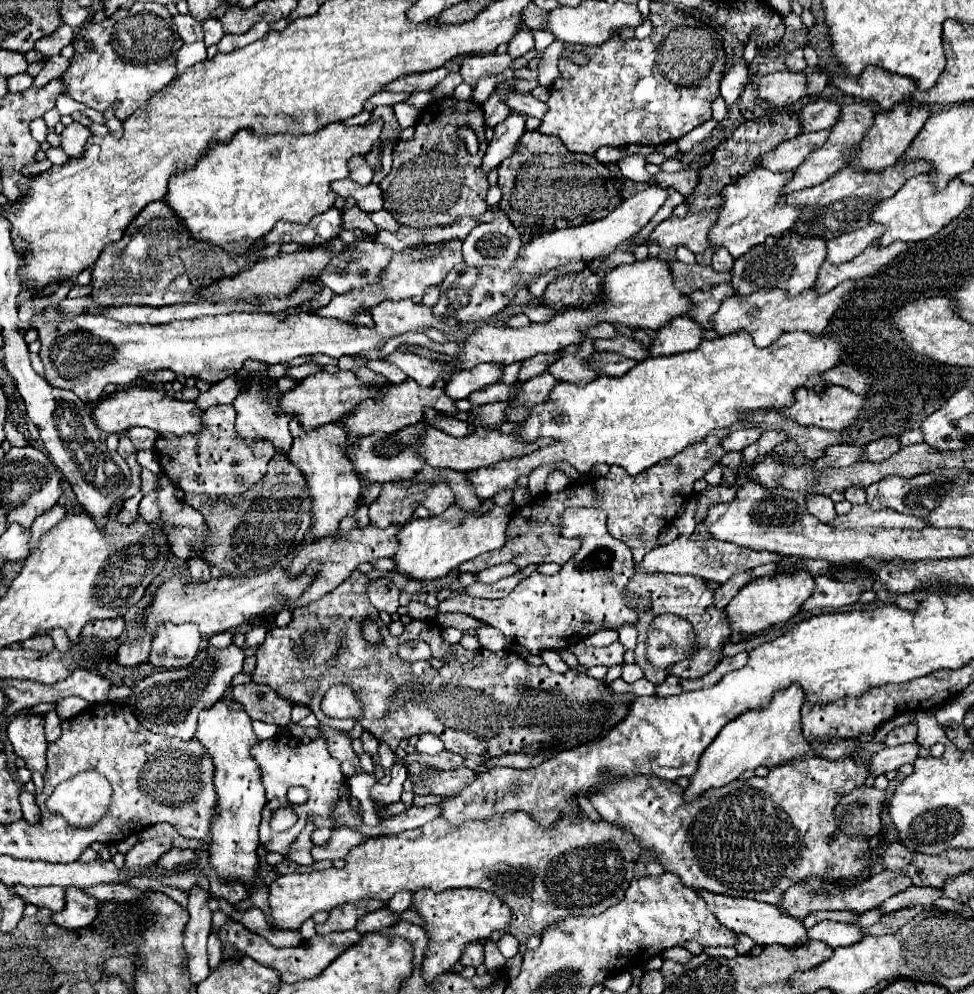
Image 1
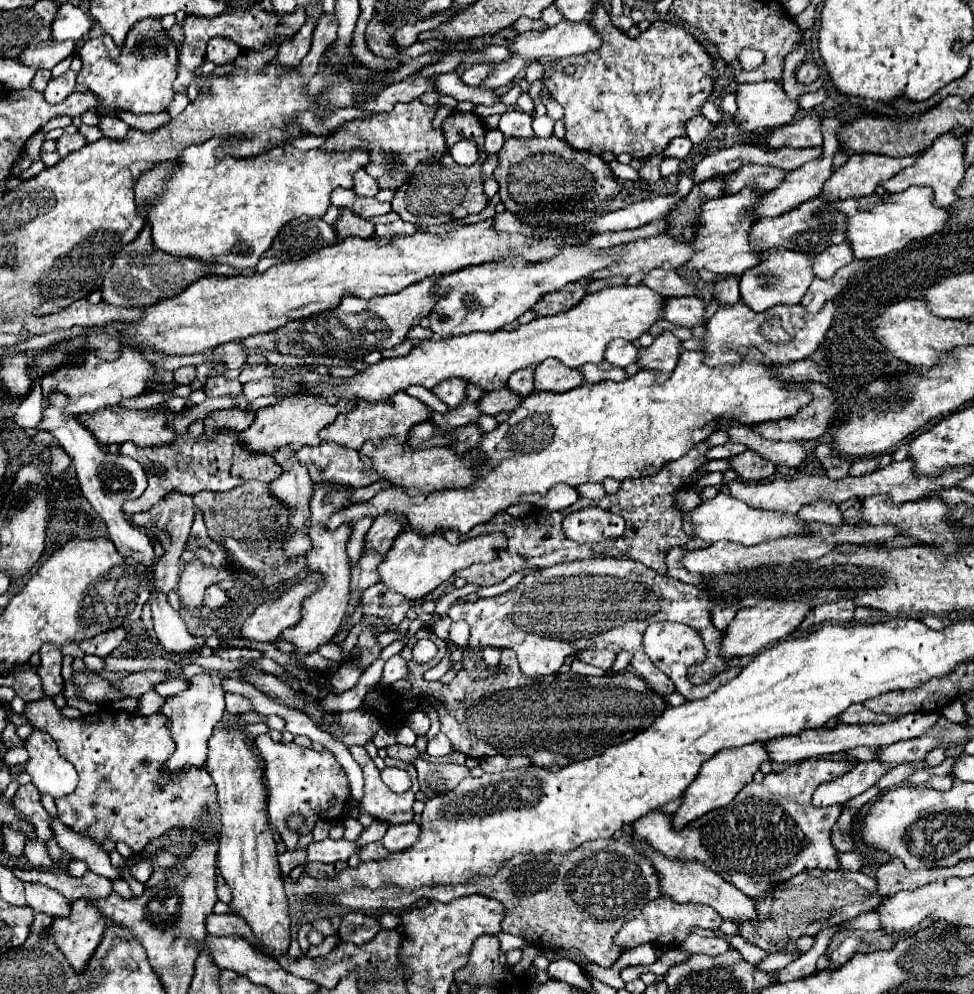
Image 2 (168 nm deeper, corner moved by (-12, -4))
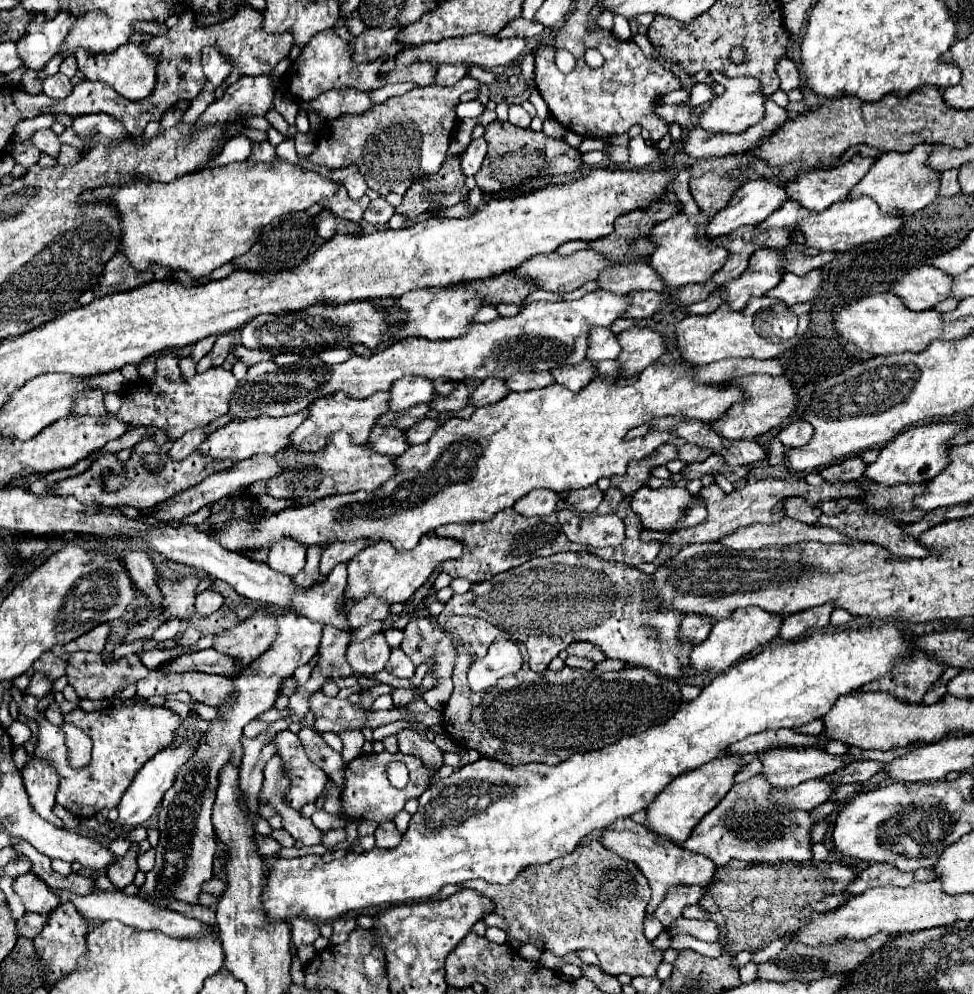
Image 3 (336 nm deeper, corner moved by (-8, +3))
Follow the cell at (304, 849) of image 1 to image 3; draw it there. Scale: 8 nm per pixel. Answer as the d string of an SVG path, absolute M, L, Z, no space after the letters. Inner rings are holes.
M254 832L254 840L256 840L256 850L260 856L276 856L280 850L280 844L272 836L260 836Z

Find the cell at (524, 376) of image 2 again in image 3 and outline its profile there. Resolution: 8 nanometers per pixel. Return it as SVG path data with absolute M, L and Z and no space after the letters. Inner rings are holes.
M488 378L484 380L472 394L472 402L470 406L474 408L480 408L480 406L490 406L498 400L502 400L510 390L506 388L504 380L498 380L498 378Z

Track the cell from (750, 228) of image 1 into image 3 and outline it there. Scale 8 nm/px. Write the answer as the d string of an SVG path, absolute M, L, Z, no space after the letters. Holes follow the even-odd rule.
M684 212L672 216L670 220L664 220L660 224L656 224L650 230L650 240L652 244L656 244L654 252L650 254L650 266L660 274L662 282L666 284L666 290L674 290L686 284L700 284L700 282L708 282L708 278L712 278L712 274L716 270L720 270L720 266L724 266L728 252L724 248L716 248L710 250L708 246L702 244L704 236L696 236L696 228L706 228L710 222L708 214L700 212L698 216L686 216Z

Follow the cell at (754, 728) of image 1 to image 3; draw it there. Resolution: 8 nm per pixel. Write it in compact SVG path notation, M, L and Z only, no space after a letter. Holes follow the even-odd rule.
M718 756L706 766L700 766L698 770L686 772L684 776L670 782L670 786L664 788L664 792L658 794L658 798L648 806L648 828L672 842L684 842L690 838L690 832L700 824L700 820L714 808L718 802L730 792L734 784L734 774L740 772L740 758L738 756Z

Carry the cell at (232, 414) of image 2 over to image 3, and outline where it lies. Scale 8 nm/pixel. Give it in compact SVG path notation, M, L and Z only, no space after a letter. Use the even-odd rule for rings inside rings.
M198 428L198 430L192 430L192 432L184 434L184 436L182 436L180 440L176 440L176 442L172 444L172 448L168 450L170 458L184 460L186 456L190 456L190 454L192 454L192 452L198 448L198 444L200 444L204 438L206 438L204 428Z

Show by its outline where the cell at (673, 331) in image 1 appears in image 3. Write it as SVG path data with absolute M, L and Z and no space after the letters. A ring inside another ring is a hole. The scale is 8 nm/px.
M634 326L620 332L616 338L622 346L620 358L616 358L616 362L620 364L618 374L622 378L642 372L646 366L654 364L666 350L662 336L650 328Z

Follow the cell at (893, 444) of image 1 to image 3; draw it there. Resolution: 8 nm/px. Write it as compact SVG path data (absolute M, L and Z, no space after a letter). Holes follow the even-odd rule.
M854 456L854 458L840 462L840 464L822 468L820 476L826 482L854 482L854 480L860 480L860 476L864 474L864 468L866 468L866 464L862 462L862 458Z

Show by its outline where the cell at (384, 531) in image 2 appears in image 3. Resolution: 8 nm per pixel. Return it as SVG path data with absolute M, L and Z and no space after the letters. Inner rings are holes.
M358 540L356 544L350 544L350 542L334 542L334 544L328 544L324 554L320 556L320 580L324 580L332 568L336 564L342 564L342 562L348 562L352 556L356 556L360 550L364 550L368 546L368 542L364 540Z

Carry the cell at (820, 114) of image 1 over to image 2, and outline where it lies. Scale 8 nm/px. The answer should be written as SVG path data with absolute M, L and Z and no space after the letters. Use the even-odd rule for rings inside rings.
M806 115L804 119L798 119L794 125L786 125L780 129L774 129L766 135L766 143L774 149L780 147L794 147L794 149L806 149L806 147L820 147L822 145L822 117L818 115Z

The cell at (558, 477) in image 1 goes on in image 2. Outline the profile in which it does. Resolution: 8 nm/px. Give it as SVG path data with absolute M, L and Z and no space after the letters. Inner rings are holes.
M554 485L542 499L542 503L538 503L538 507L548 511L560 511L576 501L578 501L578 491L572 489L572 485Z

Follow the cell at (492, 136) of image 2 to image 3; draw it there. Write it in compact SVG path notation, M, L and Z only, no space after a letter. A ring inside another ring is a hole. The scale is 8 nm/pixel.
M484 138L472 140L472 144L468 146L468 150L462 154L460 170L464 170L466 176L474 176L480 170L484 156L486 156L486 140Z

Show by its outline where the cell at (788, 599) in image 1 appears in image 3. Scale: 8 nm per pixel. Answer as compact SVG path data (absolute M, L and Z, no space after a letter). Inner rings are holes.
M748 606L748 608L740 608L736 610L728 620L720 620L712 626L710 636L694 646L692 650L692 668L696 668L698 672L716 672L722 674L724 670L728 670L730 666L734 666L736 662L740 662L744 656L748 656L750 652L754 652L756 648L768 644L772 638L778 636L778 630L782 626L782 616L772 616L766 610L760 610L758 606Z

